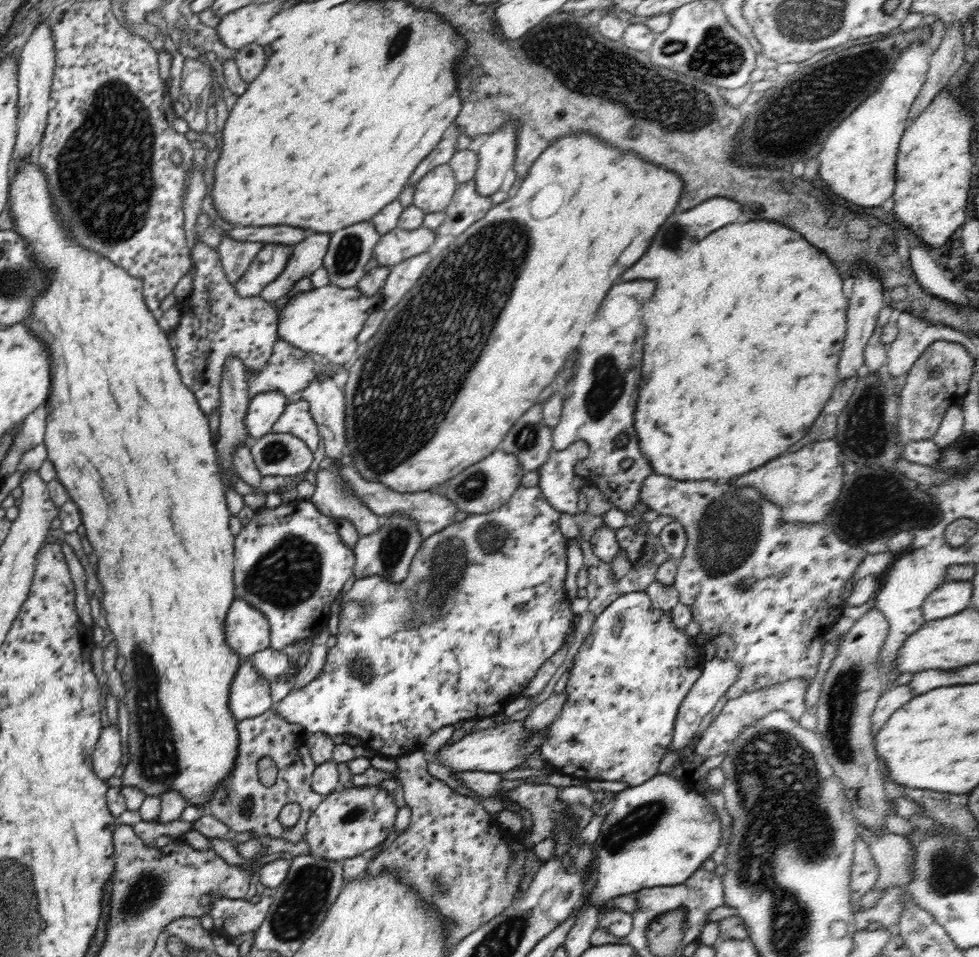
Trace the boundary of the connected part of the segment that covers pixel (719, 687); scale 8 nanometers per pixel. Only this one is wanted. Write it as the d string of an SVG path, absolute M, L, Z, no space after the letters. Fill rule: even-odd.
M714 658L705 661L704 666L701 668L700 674L697 679L692 683L688 692L683 696L683 699L678 705L676 710L676 722L674 722L674 738L672 738L671 749L682 750L690 744L690 740L698 733L698 728L702 720L711 711L712 707L723 698L728 686L730 686L734 679L737 677L737 668L731 660L718 660Z

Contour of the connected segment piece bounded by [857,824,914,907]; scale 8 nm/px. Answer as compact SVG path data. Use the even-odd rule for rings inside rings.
M858 824L857 836L868 845L870 855L879 868L874 888L862 900L862 905L869 907L884 891L909 879L909 866L914 858L914 849L904 836L878 827Z

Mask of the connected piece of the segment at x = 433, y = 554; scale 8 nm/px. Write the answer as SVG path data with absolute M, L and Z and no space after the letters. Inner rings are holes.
M534 485L533 487L518 487L512 496L508 499L507 504L504 504L498 510L490 512L488 514L474 514L468 515L466 518L459 522L450 523L446 528L432 534L432 536L426 538L422 541L415 557L412 559L410 572L408 578L402 582L402 584L390 584L386 582L381 576L368 576L362 580L354 581L350 590L343 595L341 604L339 606L339 623L338 623L338 632L335 635L337 638L336 645L328 650L328 654L325 660L325 665L322 670L318 673L318 676L304 688L300 690L294 690L288 693L284 698L279 702L272 704L271 709L272 713L276 716L280 716L280 719L286 721L288 724L299 725L304 729L305 732L309 733L326 733L332 736L336 734L343 734L348 736L356 736L360 741L360 746L364 746L368 749L377 751L377 754L384 757L398 758L403 757L406 754L410 754L414 751L422 749L422 743L435 731L438 729L456 724L460 721L479 721L484 723L489 717L494 714L504 712L508 702L516 699L517 697L522 696L524 687L531 681L531 678L535 675L535 672L539 669L540 665L543 665L549 658L552 658L556 652L562 650L562 646L568 642L568 638L577 631L575 614L572 613L570 609L570 603L568 602L568 597L564 592L564 575L566 574L566 542L567 538L560 531L560 515L558 511L552 509L548 502L544 500L541 490Z

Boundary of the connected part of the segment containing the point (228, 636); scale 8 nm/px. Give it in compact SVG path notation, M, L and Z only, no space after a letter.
M234 598L225 614L223 637L234 654L248 658L269 646L269 624L260 611Z

